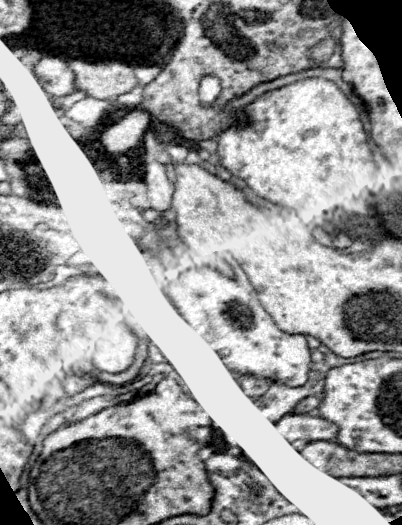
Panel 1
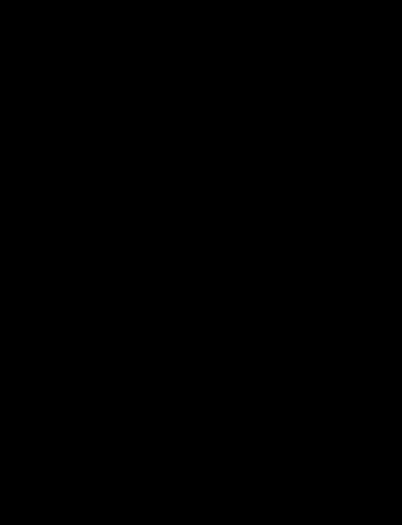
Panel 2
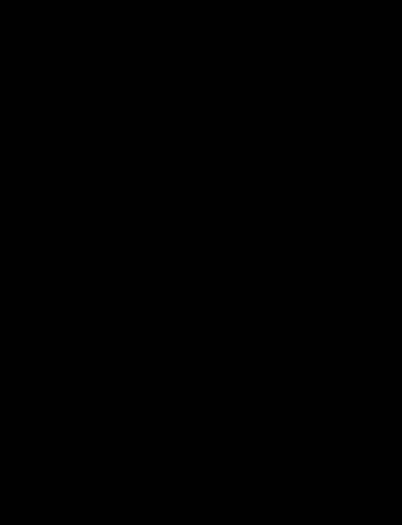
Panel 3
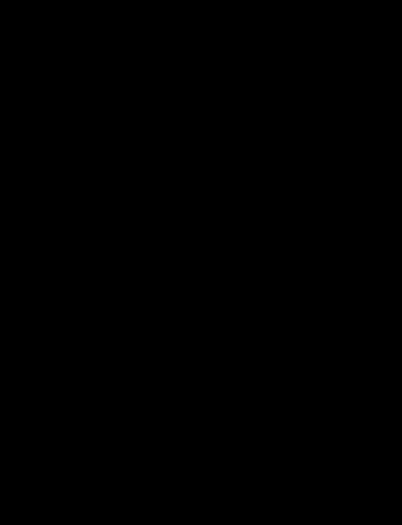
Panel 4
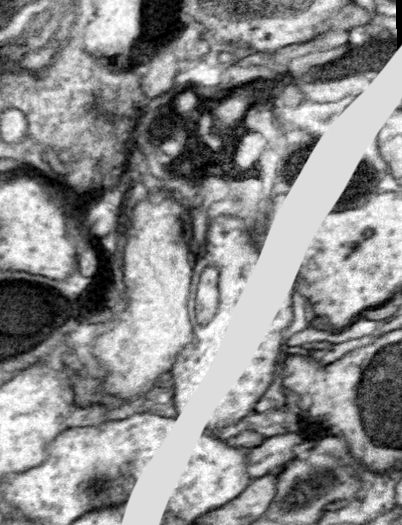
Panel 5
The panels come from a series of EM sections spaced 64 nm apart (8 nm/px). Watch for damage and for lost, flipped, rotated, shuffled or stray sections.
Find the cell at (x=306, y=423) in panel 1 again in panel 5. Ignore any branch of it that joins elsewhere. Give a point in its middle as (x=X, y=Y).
(x=275, y=451)

